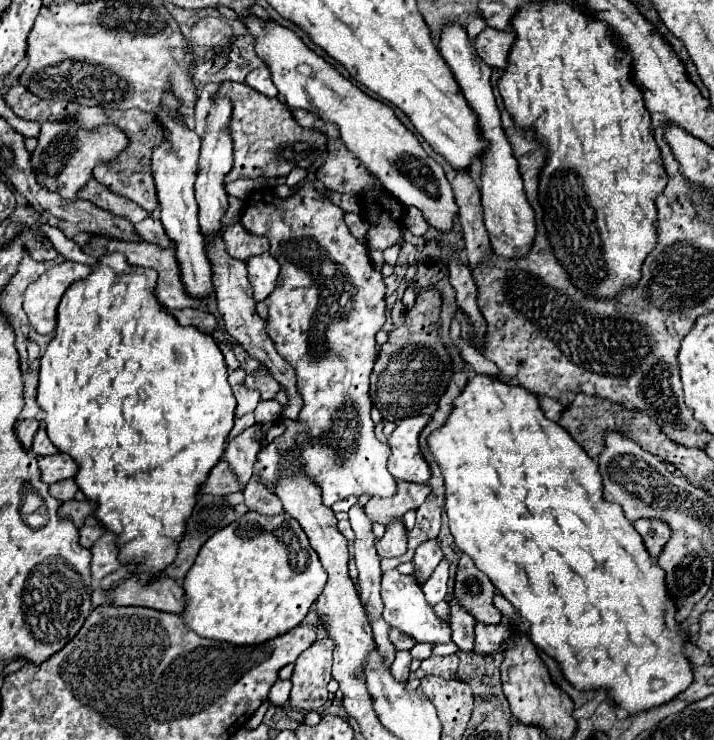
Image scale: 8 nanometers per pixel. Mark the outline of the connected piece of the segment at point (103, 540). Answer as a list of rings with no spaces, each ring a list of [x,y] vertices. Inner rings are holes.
[[[105,532],[89,550],[93,554],[93,558],[91,558],[91,576],[93,576],[95,584],[99,580],[103,580],[107,574],[121,568],[121,564],[117,560],[115,538],[111,536],[111,532]]]

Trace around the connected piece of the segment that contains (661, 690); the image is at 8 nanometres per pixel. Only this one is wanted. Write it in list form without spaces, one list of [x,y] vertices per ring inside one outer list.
[[[475,376],[475,378],[465,386],[465,390],[459,394],[459,398],[455,400],[453,412],[451,412],[451,416],[447,418],[447,422],[445,422],[437,432],[431,434],[431,438],[429,438],[429,448],[431,448],[433,456],[435,456],[435,460],[439,462],[441,472],[443,472],[443,478],[445,478],[445,488],[447,488],[447,492],[445,492],[445,510],[447,510],[447,516],[449,516],[449,528],[451,528],[451,534],[453,534],[453,538],[455,538],[455,544],[457,544],[465,554],[469,554],[469,556],[473,558],[475,566],[477,566],[481,572],[485,572],[485,574],[491,578],[491,582],[495,584],[495,588],[499,590],[499,594],[501,594],[503,598],[507,598],[507,600],[513,604],[513,608],[515,608],[523,618],[529,620],[529,624],[531,624],[531,628],[529,628],[529,638],[531,638],[531,642],[533,642],[537,648],[541,648],[547,656],[551,656],[555,662],[559,662],[559,670],[561,670],[563,678],[565,678],[573,688],[577,688],[577,690],[581,690],[581,692],[583,692],[583,690],[605,690],[605,692],[609,694],[609,700],[613,700],[613,704],[615,704],[617,708],[623,708],[623,710],[627,710],[629,714],[639,714],[639,712],[651,710],[651,708],[655,708],[655,706],[663,706],[663,704],[667,704],[669,700],[673,700],[677,694],[681,694],[685,688],[689,688],[689,684],[693,682],[693,662],[685,656],[685,644],[687,644],[689,634],[683,630],[681,622],[677,622],[677,612],[679,612],[679,610],[677,610],[677,604],[673,604],[673,600],[671,600],[671,596],[669,596],[669,592],[667,592],[665,572],[659,568],[659,564],[655,562],[655,558],[649,554],[649,550],[645,548],[645,544],[643,544],[639,532],[635,532],[633,524],[631,524],[629,520],[625,520],[625,516],[623,516],[623,512],[621,512],[621,506],[603,500],[603,496],[601,496],[601,474],[599,474],[597,464],[595,464],[595,462],[587,456],[587,452],[569,436],[569,432],[567,432],[565,428],[561,428],[557,422],[545,418],[545,414],[543,414],[541,408],[539,408],[539,402],[537,402],[537,396],[535,396],[535,394],[531,394],[531,392],[525,390],[525,388],[521,388],[519,384],[515,386],[515,384],[507,384],[507,382],[503,382],[503,380],[497,380],[497,378]]]

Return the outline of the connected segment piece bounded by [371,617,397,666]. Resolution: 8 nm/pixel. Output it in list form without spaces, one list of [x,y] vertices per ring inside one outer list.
[[[380,617],[376,621],[372,622],[371,626],[378,650],[381,654],[383,654],[383,662],[384,664],[391,666],[395,659],[397,650],[389,640],[388,635],[390,626],[384,621],[383,617]]]

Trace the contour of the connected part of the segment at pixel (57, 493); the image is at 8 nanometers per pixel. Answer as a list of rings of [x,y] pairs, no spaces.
[[[69,478],[69,480],[61,480],[61,482],[57,482],[57,484],[51,484],[51,486],[49,486],[49,494],[51,494],[53,498],[61,500],[61,502],[71,500],[71,498],[75,496],[75,492],[77,492],[77,490],[79,490],[79,488],[77,488],[77,484],[75,484],[75,480],[73,480],[73,478]]]

